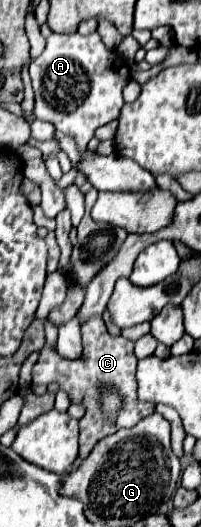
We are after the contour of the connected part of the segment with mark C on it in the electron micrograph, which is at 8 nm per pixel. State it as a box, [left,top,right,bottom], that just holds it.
[32,316,151,454]

